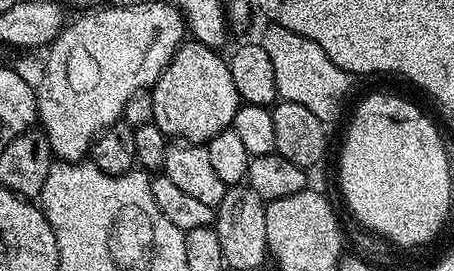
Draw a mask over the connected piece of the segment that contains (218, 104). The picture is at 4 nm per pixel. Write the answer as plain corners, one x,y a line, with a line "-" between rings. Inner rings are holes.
191,38
172,56
164,73
150,89
153,98
151,123
158,126
176,142
207,145
214,134
232,127
234,114
241,106
241,98
228,69
228,60
220,57
215,48

